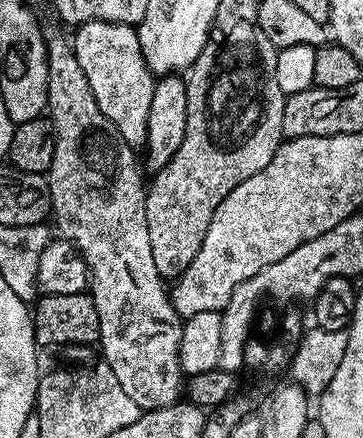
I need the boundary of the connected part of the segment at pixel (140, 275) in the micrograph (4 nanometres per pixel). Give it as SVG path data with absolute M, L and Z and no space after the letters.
M58 20L43 21L41 28L43 30L43 42L45 43L45 51L47 52L47 109L49 110L49 120L53 128L55 128L55 146L53 147L53 163L47 170L45 176L47 178L47 186L49 187L49 195L51 196L50 216L55 217L54 228L59 228L58 236L62 240L69 242L74 247L76 253L83 258L87 264L87 272L89 274L89 292L93 303L97 307L97 319L99 320L99 340L98 348L103 348L102 360L111 368L113 375L117 375L117 379L121 383L121 387L129 395L129 399L133 399L133 403L137 403L140 411L148 409L160 409L161 407L169 407L176 404L180 400L181 394L185 389L185 374L183 368L179 366L179 344L181 343L181 335L183 334L183 321L179 312L173 307L169 296L168 286L165 284L164 278L159 276L157 267L153 263L153 247L149 247L149 223L145 219L145 199L147 198L147 189L145 188L145 177L139 174L139 165L135 162L137 157L136 150L125 143L125 139L121 139L121 135L113 127L113 123L109 123L109 119L105 119L105 115L101 115L101 107L97 107L97 99L93 99L93 90L89 88L89 79L85 79L85 71L81 71L81 63L77 63L77 55L75 47L70 36L67 37L64 26Z

